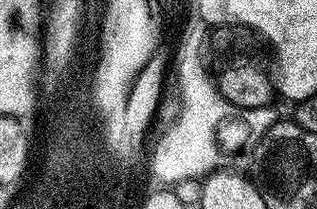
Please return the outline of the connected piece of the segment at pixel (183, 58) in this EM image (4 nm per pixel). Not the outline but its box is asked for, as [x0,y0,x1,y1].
[148,17,278,185]

